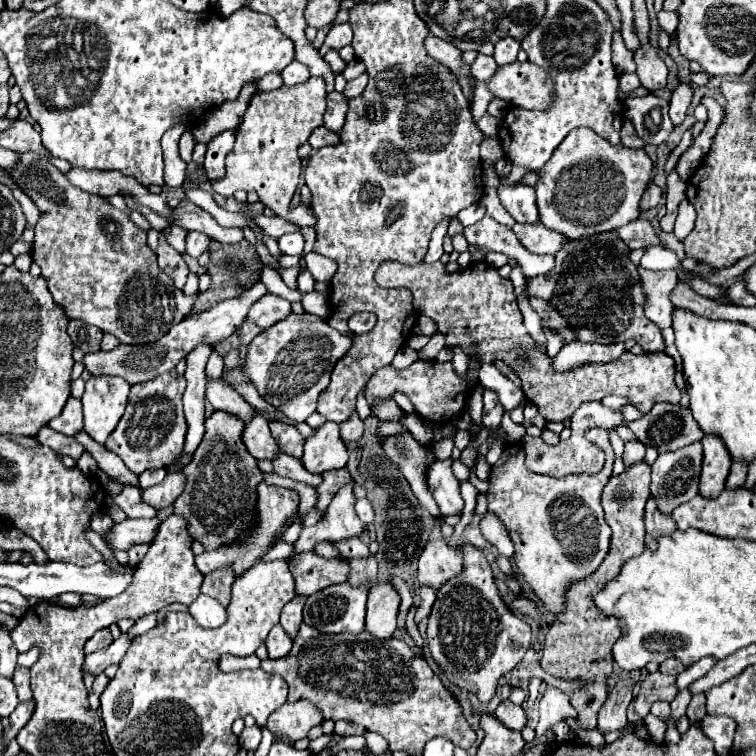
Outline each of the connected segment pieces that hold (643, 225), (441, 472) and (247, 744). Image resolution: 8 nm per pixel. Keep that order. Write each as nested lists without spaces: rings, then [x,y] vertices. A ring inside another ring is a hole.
[[[638,218],[622,228],[618,228],[618,236],[634,250],[634,248],[646,248],[648,244],[656,244],[660,248],[664,248],[658,230],[652,226],[650,220],[646,218]]]
[[[434,460],[428,466],[428,486],[440,506],[442,516],[462,516],[464,500],[460,496],[458,480],[452,474],[452,460]]]
[[[254,724],[252,728],[244,728],[244,732],[240,734],[240,744],[244,750],[256,750],[260,740],[262,740],[262,728],[258,724]]]

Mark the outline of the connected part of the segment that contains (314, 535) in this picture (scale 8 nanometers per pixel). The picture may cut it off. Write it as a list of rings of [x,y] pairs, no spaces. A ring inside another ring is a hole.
[[[348,482],[336,492],[336,498],[332,498],[332,502],[328,504],[324,518],[318,520],[314,526],[306,526],[302,530],[292,556],[298,552],[308,552],[314,544],[324,540],[342,540],[358,536],[364,530],[364,524],[354,512],[354,502],[354,482]]]

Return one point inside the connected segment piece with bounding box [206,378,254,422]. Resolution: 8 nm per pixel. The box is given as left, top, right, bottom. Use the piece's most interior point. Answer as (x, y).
(222, 396)

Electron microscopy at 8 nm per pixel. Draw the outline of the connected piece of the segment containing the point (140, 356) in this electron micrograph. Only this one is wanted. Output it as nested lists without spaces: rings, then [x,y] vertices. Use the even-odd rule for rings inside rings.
[[[262,282],[254,284],[248,292],[244,292],[240,298],[230,298],[224,300],[220,304],[216,304],[214,308],[192,316],[192,318],[184,318],[180,324],[176,324],[166,336],[162,336],[156,342],[148,342],[148,344],[118,344],[114,350],[110,352],[94,352],[94,354],[86,354],[84,356],[84,366],[92,376],[120,376],[130,384],[138,384],[138,382],[146,382],[152,380],[164,372],[170,372],[176,368],[176,364],[188,354],[192,352],[192,348],[196,348],[196,344],[212,344],[218,346],[220,342],[224,342],[226,338],[230,338],[236,328],[246,320],[248,308],[266,294],[266,288]]]

